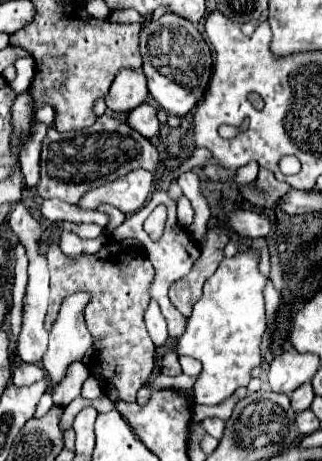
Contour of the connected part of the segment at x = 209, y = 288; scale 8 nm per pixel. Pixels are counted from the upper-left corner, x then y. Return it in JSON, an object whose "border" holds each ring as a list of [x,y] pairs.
{"border":[[[248,247],[234,257],[224,257],[204,283],[204,295],[194,305],[184,335],[178,339],[178,353],[202,363],[202,373],[194,385],[194,399],[202,405],[218,405],[238,387],[246,387],[250,371],[260,363],[260,339],[266,329],[264,287],[266,277],[258,269],[260,251]]]}

